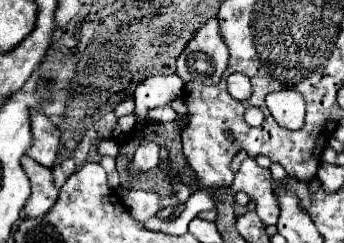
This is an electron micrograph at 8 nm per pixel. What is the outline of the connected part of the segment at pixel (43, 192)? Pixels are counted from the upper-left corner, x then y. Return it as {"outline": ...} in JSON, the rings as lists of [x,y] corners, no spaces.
{"outline":[[[29,156],[21,158],[21,166],[31,182],[31,196],[23,206],[23,214],[27,218],[41,218],[45,212],[57,202],[57,188],[51,182],[51,168],[45,168],[31,160]]]}

